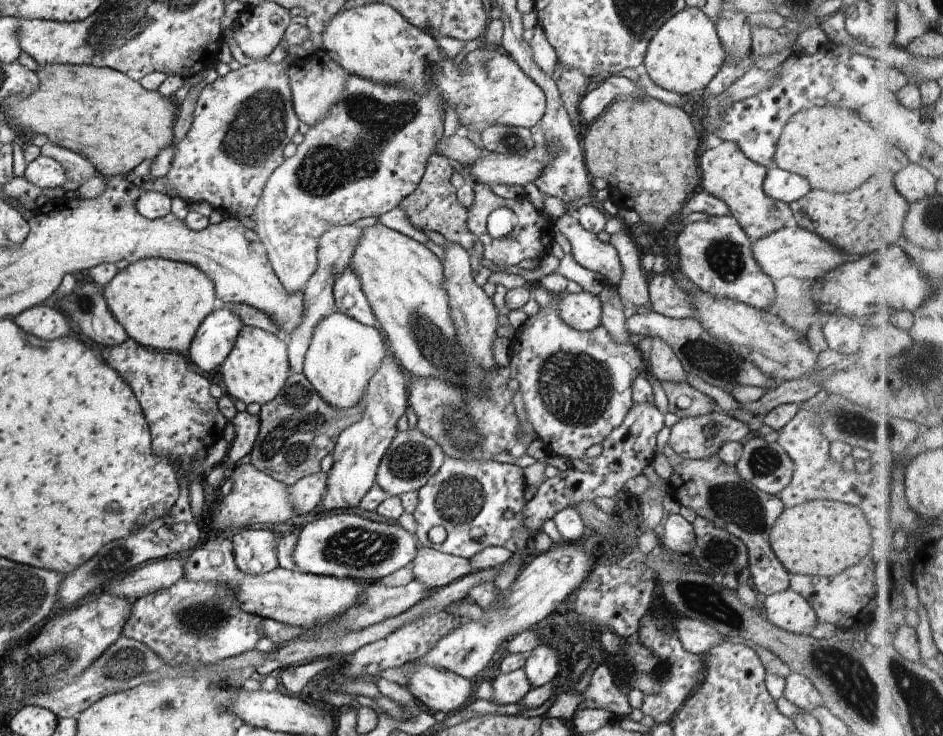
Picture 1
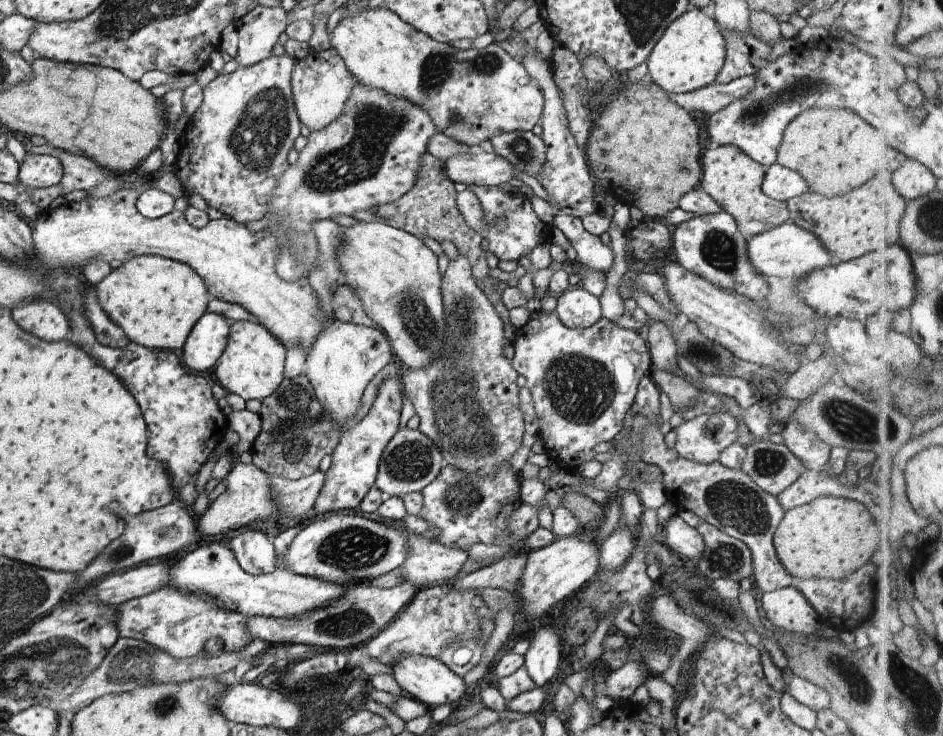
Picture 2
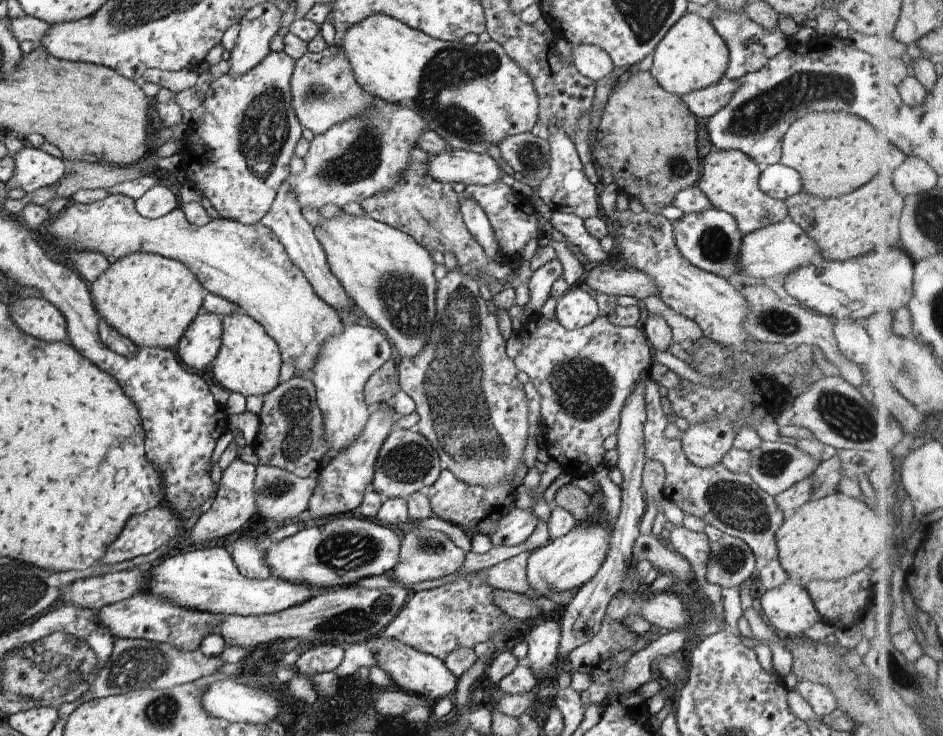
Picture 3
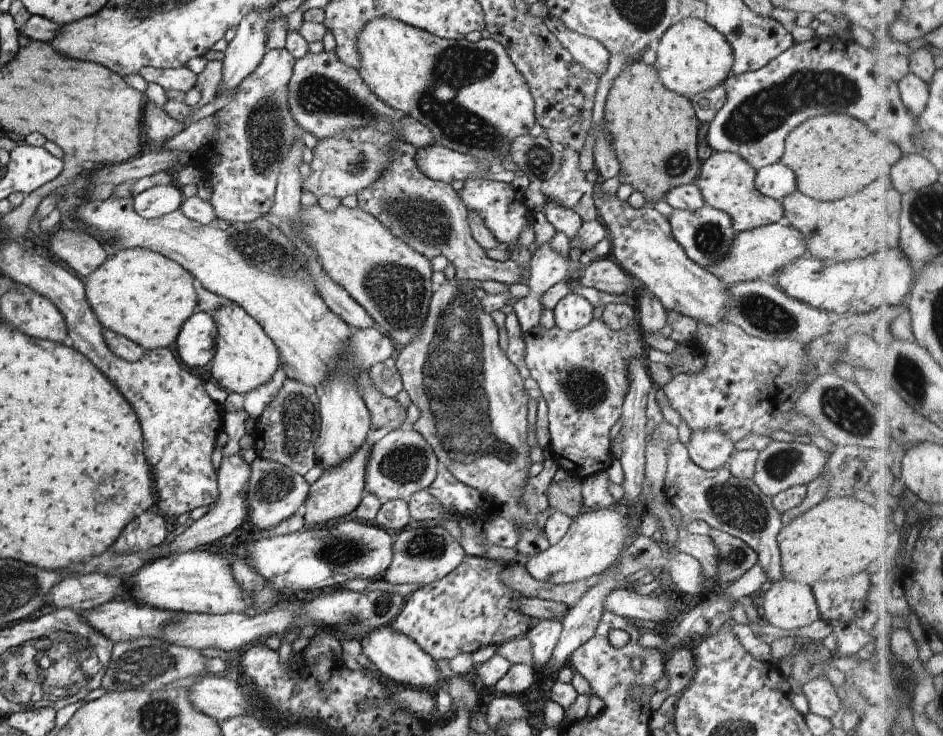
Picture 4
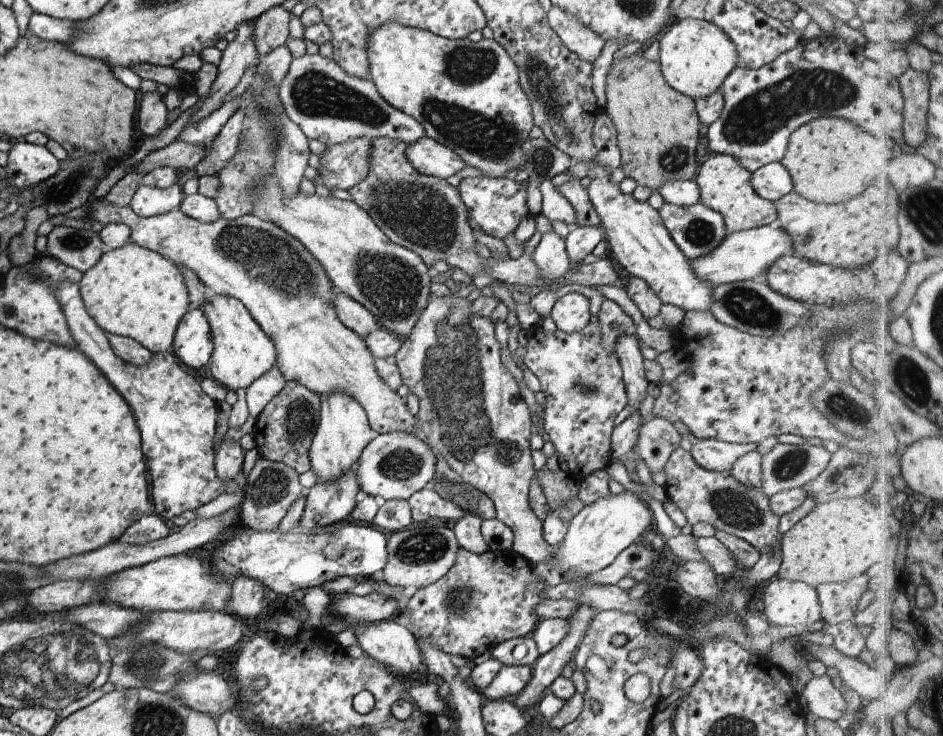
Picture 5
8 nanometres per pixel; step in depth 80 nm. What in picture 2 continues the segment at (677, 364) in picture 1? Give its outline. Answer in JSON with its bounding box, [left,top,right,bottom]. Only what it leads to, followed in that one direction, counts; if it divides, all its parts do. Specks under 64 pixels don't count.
[643,321,677,371]

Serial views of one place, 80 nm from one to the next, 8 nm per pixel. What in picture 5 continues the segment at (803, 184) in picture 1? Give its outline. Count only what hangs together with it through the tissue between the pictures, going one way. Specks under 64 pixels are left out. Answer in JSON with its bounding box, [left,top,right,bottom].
[751,161,793,203]

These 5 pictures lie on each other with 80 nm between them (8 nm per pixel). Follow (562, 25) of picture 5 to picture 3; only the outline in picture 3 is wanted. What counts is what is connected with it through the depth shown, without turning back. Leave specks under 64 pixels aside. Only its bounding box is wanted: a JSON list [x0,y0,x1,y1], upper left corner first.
[571,43,614,82]

